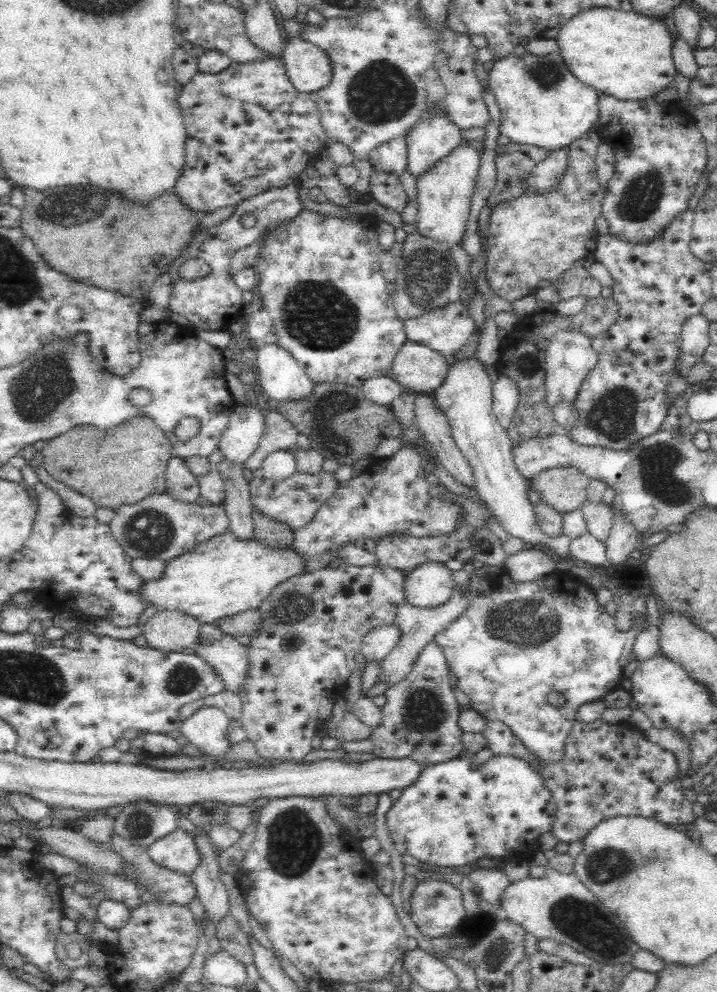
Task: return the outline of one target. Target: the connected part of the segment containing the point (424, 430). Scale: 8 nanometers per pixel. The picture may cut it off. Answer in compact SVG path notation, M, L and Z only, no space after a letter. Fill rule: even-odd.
M428 394L417 396L414 414L416 428L424 436L424 440L430 444L438 462L460 484L470 489L474 488L471 466L455 443L450 423L439 407L428 398Z

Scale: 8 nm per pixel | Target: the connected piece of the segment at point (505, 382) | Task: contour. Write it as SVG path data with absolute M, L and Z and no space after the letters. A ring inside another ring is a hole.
M499 373L498 379L493 383L493 413L498 422L506 429L513 420L512 416L517 409L520 389L515 380Z

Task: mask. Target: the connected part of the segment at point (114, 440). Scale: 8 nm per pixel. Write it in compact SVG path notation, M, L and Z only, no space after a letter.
M132 416L118 426L104 429L80 424L50 439L40 450L43 467L50 476L89 497L97 508L116 510L151 494L168 492L166 471L173 448L164 431L148 416Z

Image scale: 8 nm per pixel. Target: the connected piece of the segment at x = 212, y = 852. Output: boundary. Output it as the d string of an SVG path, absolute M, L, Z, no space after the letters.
M195 835L195 839L201 854L201 861L190 877L196 885L197 896L205 908L206 918L216 925L230 914L230 909L228 909L230 900L224 883L219 879L220 868L216 848L208 836Z

